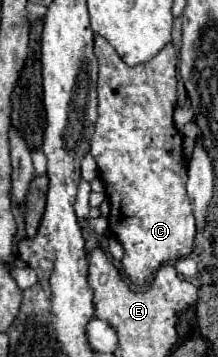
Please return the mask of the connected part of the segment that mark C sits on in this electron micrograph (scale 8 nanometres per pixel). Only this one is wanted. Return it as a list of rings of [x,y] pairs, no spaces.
[[[95,35],[95,57],[99,63],[99,117],[89,153],[97,161],[99,177],[107,185],[111,201],[109,227],[125,249],[125,257],[121,261],[123,273],[133,283],[143,285],[163,263],[189,255],[195,239],[195,217],[185,193],[187,171],[183,171],[183,139],[173,123],[173,109],[177,101],[177,55],[169,43],[151,61],[129,67],[107,43],[107,39]]]

